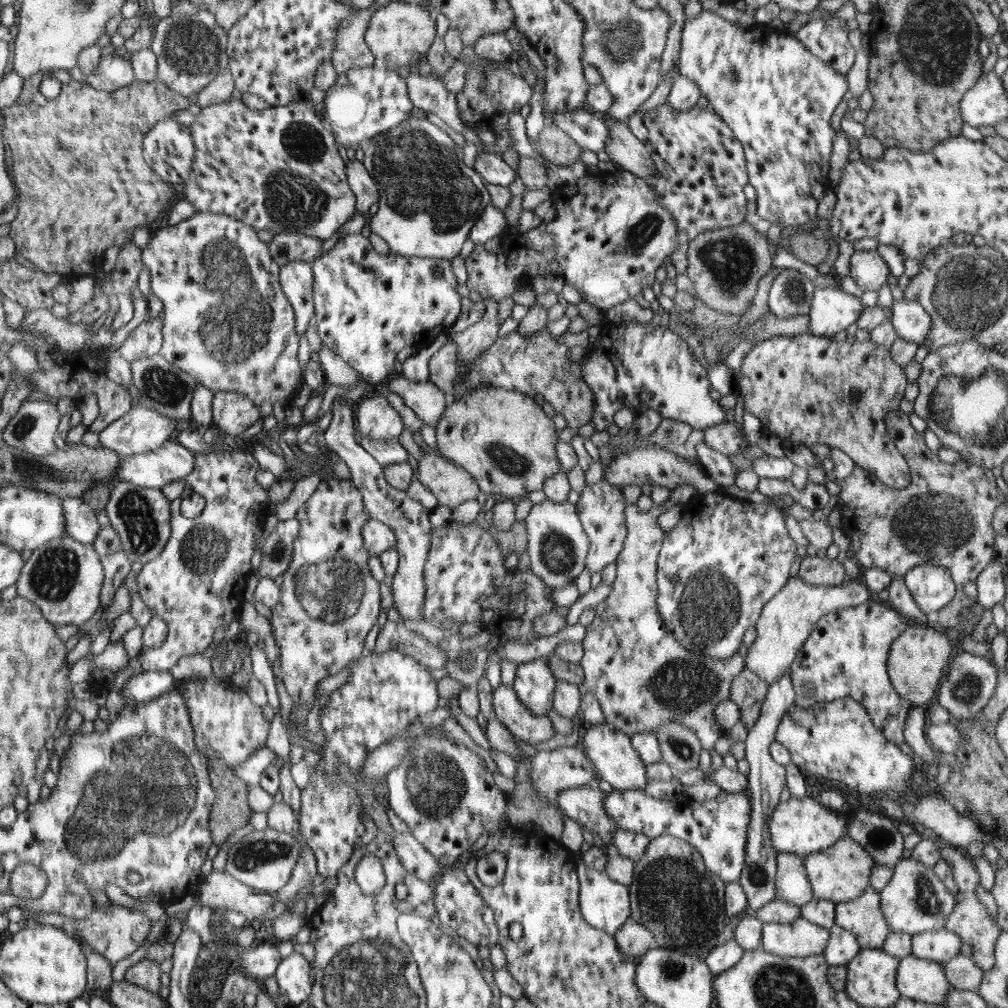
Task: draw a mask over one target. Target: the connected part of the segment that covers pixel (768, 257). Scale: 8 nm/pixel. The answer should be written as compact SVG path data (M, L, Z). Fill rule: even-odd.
M746 223L706 231L688 241L685 249L689 262L686 275L694 282L700 300L719 313L744 314L760 278L773 267L773 244Z

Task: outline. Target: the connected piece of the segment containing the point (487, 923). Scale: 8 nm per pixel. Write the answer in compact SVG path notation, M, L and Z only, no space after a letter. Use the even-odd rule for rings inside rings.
M455 865L447 866L443 868L441 876L435 889L435 905L444 928L455 935L463 936L468 942L478 947L488 946L490 948L496 945L499 942L499 930L493 910L479 895L465 871Z

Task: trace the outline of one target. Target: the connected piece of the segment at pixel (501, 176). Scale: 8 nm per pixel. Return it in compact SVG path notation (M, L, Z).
M482 152L476 156L470 171L479 179L490 184L508 187L516 180L516 172L493 152Z

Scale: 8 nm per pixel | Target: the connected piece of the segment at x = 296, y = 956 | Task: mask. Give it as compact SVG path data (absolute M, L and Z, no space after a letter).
M296 951L284 958L281 965L275 970L281 994L288 998L289 1003L300 1005L311 996L314 984L310 982L312 970L310 962Z

